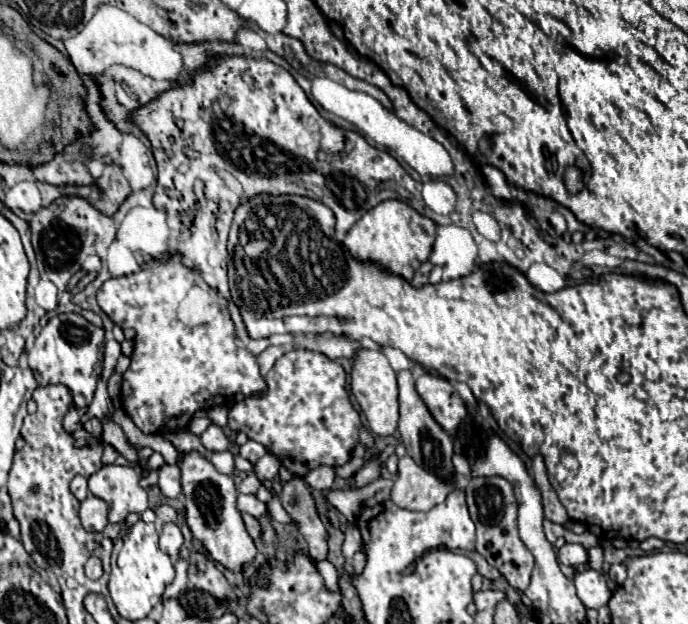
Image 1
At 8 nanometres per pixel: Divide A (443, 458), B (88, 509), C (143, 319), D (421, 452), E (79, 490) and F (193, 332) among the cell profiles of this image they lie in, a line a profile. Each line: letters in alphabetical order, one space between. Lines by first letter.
A D
B
C F
E

